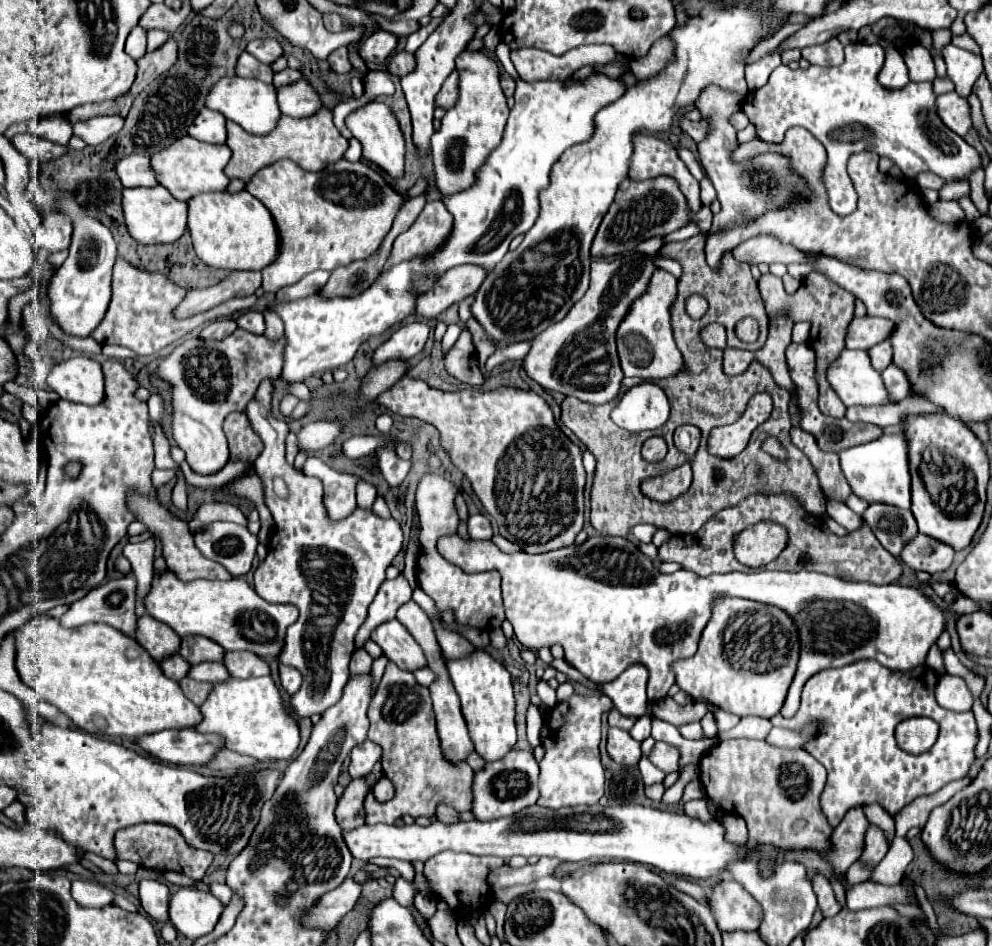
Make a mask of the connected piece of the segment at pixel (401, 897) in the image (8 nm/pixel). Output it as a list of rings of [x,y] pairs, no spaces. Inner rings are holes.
[[[398,877],[398,879],[396,879],[394,899],[396,899],[400,905],[408,907],[410,911],[412,911],[412,897],[414,897],[414,893],[416,893],[416,887],[414,887],[414,883],[408,883],[408,881],[404,881],[402,877]]]

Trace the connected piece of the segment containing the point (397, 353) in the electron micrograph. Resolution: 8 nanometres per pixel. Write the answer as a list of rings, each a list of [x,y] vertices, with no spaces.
[[[408,321],[400,325],[400,329],[396,329],[392,337],[376,349],[374,365],[384,363],[386,359],[392,359],[392,357],[406,357],[406,359],[414,357],[424,349],[428,333],[430,333],[430,327],[420,321]]]

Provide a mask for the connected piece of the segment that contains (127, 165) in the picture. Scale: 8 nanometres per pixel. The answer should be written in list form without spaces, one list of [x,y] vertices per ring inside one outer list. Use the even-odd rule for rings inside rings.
[[[130,155],[124,157],[116,165],[118,177],[124,187],[152,187],[158,185],[156,173],[150,169],[150,159],[144,155]]]

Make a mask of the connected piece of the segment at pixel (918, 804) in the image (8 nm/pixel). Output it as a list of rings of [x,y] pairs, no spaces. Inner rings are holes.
[[[966,775],[964,779],[958,779],[958,781],[952,781],[952,783],[944,785],[940,791],[936,791],[936,793],[932,793],[932,795],[926,795],[926,797],[920,797],[920,799],[914,799],[912,803],[908,803],[908,805],[894,817],[894,821],[896,821],[896,835],[906,837],[908,829],[912,829],[912,827],[920,827],[920,829],[922,829],[922,825],[928,821],[930,811],[932,811],[934,807],[946,803],[956,791],[960,791],[962,787],[966,787],[970,781],[972,781],[972,777]]]

